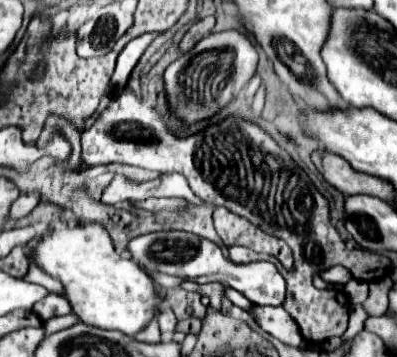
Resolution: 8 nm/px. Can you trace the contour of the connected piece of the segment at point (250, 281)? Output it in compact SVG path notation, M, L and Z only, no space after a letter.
M155 231L145 233L129 241L133 261L145 271L159 271L167 275L177 275L185 279L197 279L201 275L211 275L211 281L227 283L229 287L243 293L249 301L257 305L281 305L285 299L285 281L277 267L269 261L255 261L247 265L237 265L221 253L221 247L209 239L187 231Z

